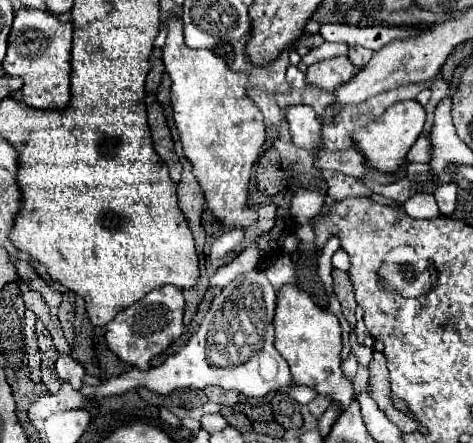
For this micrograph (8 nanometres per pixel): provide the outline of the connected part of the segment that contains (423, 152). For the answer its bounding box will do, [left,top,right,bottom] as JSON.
[407,132,431,162]

